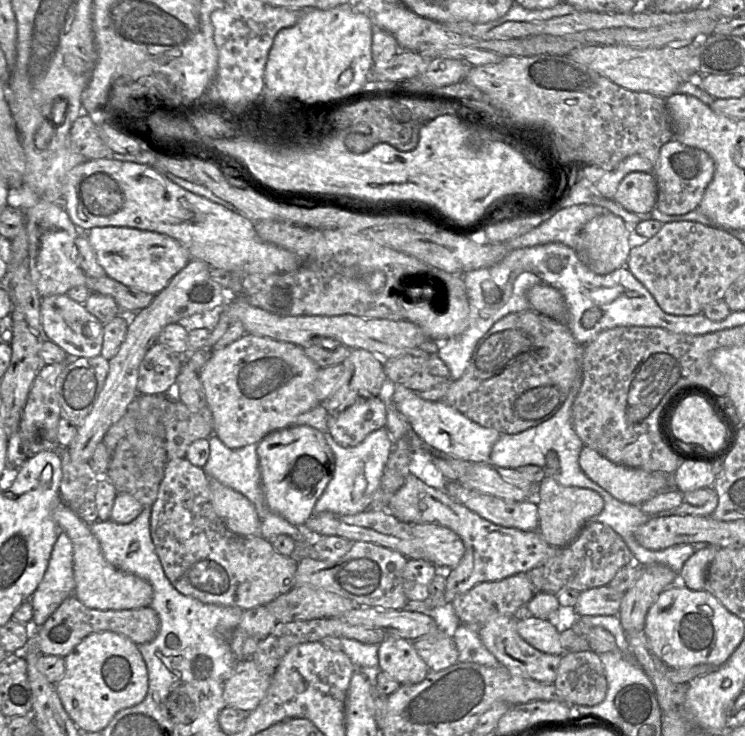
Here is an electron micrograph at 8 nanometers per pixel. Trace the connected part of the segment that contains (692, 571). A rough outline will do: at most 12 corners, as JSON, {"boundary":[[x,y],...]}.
{"boundary":[[717,549],[696,550],[684,563],[678,581],[704,590],[706,571]]}

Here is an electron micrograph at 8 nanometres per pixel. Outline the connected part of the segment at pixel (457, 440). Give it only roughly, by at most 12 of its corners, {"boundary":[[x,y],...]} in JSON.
{"boundary":[[401,384],[391,402],[424,443],[488,462],[497,430]]}

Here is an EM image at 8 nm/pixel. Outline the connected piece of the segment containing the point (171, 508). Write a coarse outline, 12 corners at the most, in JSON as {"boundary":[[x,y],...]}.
{"boundary":[[165,468],[150,534],[182,595],[249,610],[298,561],[228,530],[209,478]]}

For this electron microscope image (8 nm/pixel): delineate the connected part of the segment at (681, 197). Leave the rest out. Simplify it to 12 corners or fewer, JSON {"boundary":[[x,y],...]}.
{"boundary":[[676,139],[653,167],[656,208],[697,209],[714,172],[704,150]]}

